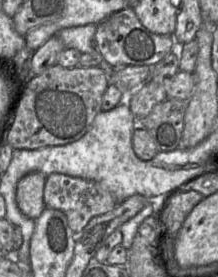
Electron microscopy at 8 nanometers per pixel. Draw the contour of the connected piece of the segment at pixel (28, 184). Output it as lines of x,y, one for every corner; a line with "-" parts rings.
31,172
22,177
16,187
16,203
22,214
36,220
44,211
44,187
46,176

